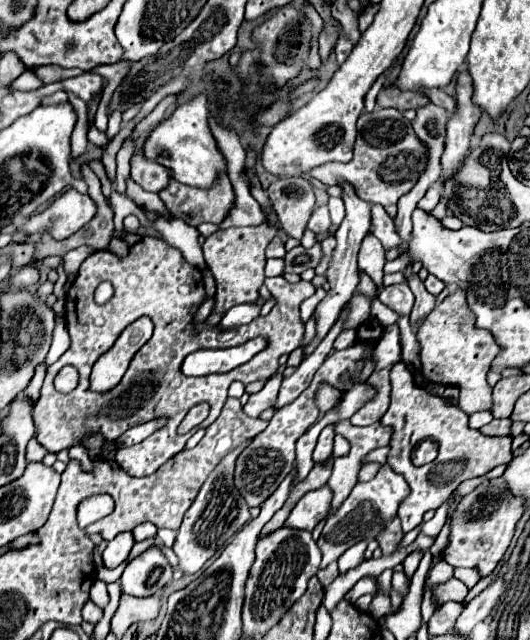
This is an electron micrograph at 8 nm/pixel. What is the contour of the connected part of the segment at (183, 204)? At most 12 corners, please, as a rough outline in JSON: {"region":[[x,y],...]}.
{"region":[[221,175],[209,189],[171,179],[159,197],[175,219],[219,225],[233,205]]}

